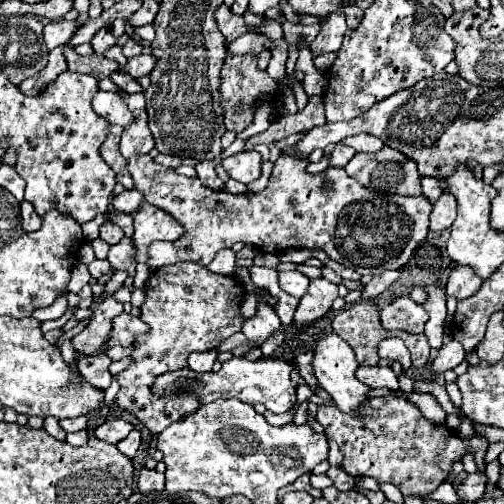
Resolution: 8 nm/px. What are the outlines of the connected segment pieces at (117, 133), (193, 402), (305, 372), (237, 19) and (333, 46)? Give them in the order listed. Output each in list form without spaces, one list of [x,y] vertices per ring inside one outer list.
[[[111,126],[109,128],[109,136],[101,146],[101,156],[115,170],[119,184],[123,184],[125,188],[135,188],[135,182],[133,182],[133,178],[131,178],[131,174],[127,170],[127,160],[119,154],[119,138],[121,138],[121,134],[123,134],[121,126]]]
[[[187,260],[155,270],[145,284],[145,294],[147,298],[141,306],[141,320],[149,324],[151,330],[137,336],[137,342],[133,342],[133,364],[117,376],[121,390],[115,396],[115,402],[123,410],[135,414],[151,434],[159,434],[171,422],[197,410],[199,400],[195,396],[157,398],[149,392],[153,378],[169,370],[185,368],[191,352],[215,350],[225,338],[241,330],[245,320],[239,314],[239,304],[245,288],[231,276],[213,274],[209,268]]]
[[[312,350],[306,352],[305,354],[300,354],[297,357],[294,357],[292,360],[292,363],[295,364],[297,371],[308,385],[314,385],[317,383],[311,365],[313,356],[314,352]]]
[[[225,4],[215,10],[215,20],[219,30],[221,30],[221,34],[225,36],[227,42],[237,40],[239,36],[243,36],[243,34],[247,34],[247,32],[251,30],[251,28],[245,24],[243,16],[233,14],[231,8],[225,6]]]
[[[341,2],[339,10],[331,12],[327,18],[321,20],[321,30],[319,30],[317,38],[311,42],[313,56],[323,54],[323,52],[337,52],[341,48],[345,30],[347,30],[347,24],[345,24],[343,2]]]

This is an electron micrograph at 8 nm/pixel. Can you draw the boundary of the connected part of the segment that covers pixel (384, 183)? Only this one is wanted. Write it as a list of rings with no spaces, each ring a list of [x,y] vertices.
[[[389,146],[375,154],[355,154],[347,162],[345,172],[365,184],[365,188],[369,190],[403,196],[421,194],[417,164]]]

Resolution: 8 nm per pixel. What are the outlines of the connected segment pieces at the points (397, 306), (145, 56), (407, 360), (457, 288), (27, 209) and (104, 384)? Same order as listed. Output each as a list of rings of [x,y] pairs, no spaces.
[[[403,296],[393,300],[381,310],[381,324],[387,330],[405,330],[409,334],[421,334],[427,322],[427,312],[421,304]]]
[[[143,52],[139,54],[137,58],[131,58],[125,66],[125,70],[129,74],[133,74],[135,78],[141,78],[141,76],[149,76],[149,72],[157,66],[157,56],[151,54],[151,52]]]
[[[401,338],[383,340],[379,344],[379,356],[399,362],[403,366],[403,370],[409,370],[411,368],[411,354],[409,354],[409,350],[407,350],[407,346],[403,344]]]
[[[457,266],[447,280],[447,296],[453,296],[457,300],[465,300],[473,294],[477,294],[477,290],[481,288],[483,280],[473,272],[471,266]]]
[[[21,202],[21,216],[23,216],[23,230],[33,232],[41,228],[41,216],[35,212],[31,202]]]
[[[75,352],[75,364],[77,364],[77,370],[85,376],[89,384],[93,384],[99,390],[109,388],[113,376],[109,372],[111,358],[105,352],[97,356],[85,356],[83,352]]]

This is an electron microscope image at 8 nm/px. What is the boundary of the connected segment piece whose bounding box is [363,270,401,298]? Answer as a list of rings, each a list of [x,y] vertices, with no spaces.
[[[393,270],[393,272],[381,272],[377,276],[371,278],[371,282],[363,288],[363,298],[375,298],[379,296],[383,290],[387,290],[397,278],[401,276],[401,270]]]

